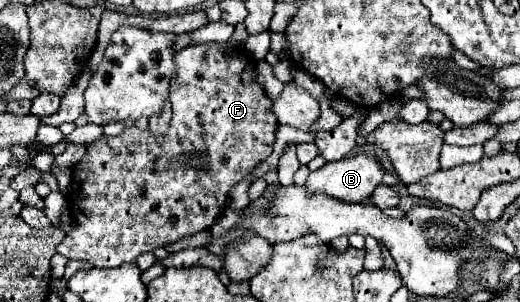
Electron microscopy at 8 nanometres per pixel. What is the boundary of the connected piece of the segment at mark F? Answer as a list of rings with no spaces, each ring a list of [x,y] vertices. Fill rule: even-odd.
[[[227,41],[201,43],[177,51],[173,63],[175,75],[169,91],[173,117],[167,133],[155,135],[149,129],[139,131],[137,127],[127,127],[117,137],[103,135],[87,145],[83,159],[73,167],[73,183],[67,193],[71,231],[57,245],[57,253],[87,261],[93,267],[115,267],[125,261],[135,261],[141,253],[205,231],[227,207],[229,189],[271,155],[277,119],[269,113],[271,99],[257,83],[255,61],[243,49]]]

